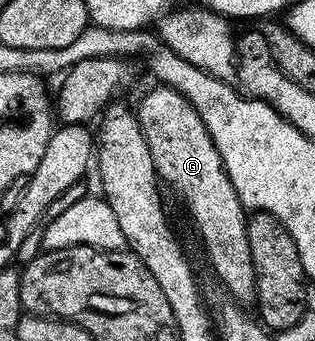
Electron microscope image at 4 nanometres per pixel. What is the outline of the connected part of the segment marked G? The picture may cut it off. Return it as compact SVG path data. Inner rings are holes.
M157 84L140 101L140 106L135 106L136 118L144 132L146 143L150 147L150 155L154 159L156 176L161 182L169 181L176 188L178 196L184 200L196 229L200 232L200 241L204 244L204 253L208 256L208 265L212 273L224 284L228 291L227 296L241 306L248 307L256 300L256 272L254 259L250 255L250 239L248 238L248 217L244 205L234 191L234 183L224 170L222 159L210 139L210 131L206 131L206 123L194 111L194 107L178 91L169 89L167 85Z

